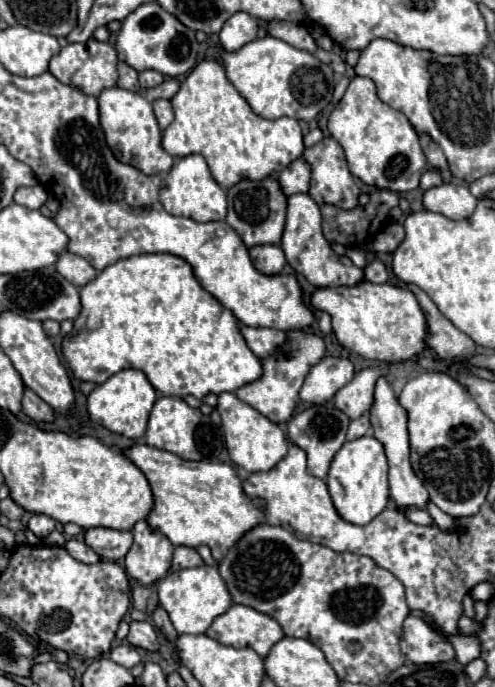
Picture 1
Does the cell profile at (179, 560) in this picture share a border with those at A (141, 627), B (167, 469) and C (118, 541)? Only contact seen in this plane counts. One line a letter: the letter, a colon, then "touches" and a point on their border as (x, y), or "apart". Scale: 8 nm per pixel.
A: apart
B: touches (185, 545)
C: apart

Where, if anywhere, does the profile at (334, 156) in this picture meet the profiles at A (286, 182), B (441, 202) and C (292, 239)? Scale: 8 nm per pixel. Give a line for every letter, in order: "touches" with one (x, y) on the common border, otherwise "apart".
A: touches (310, 173)
B: apart
C: touches (313, 199)

